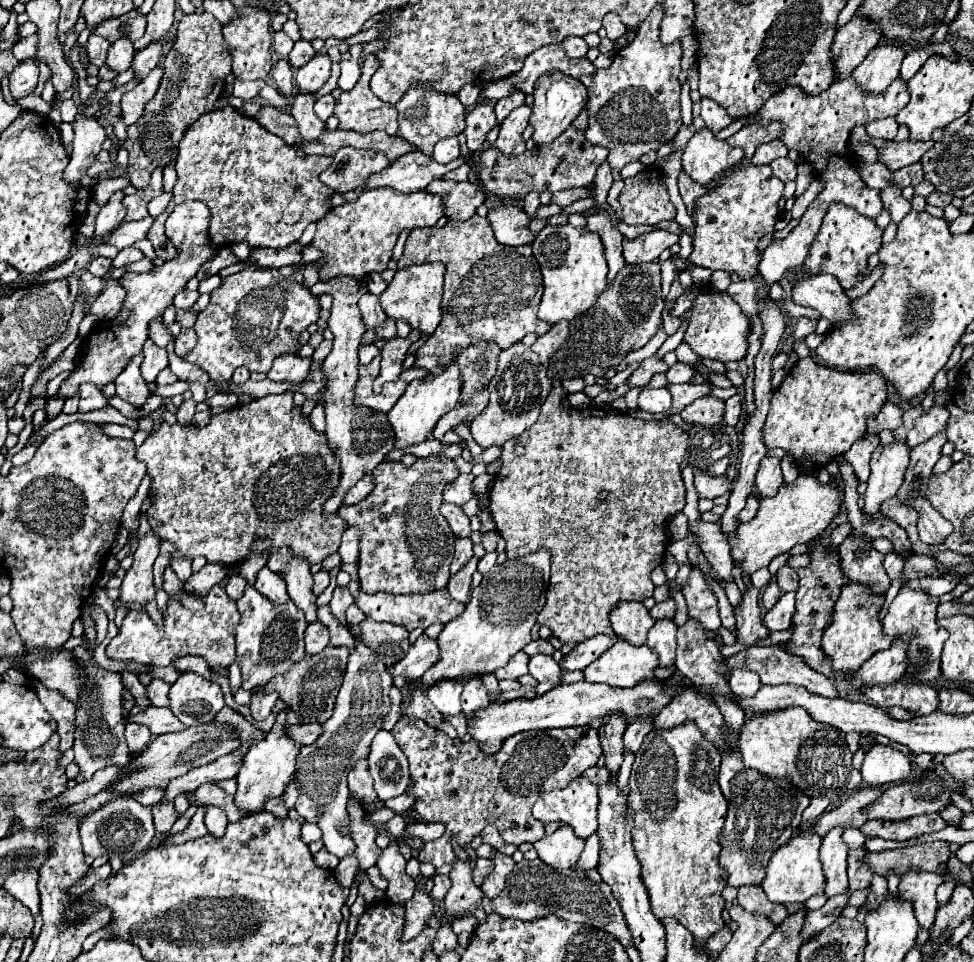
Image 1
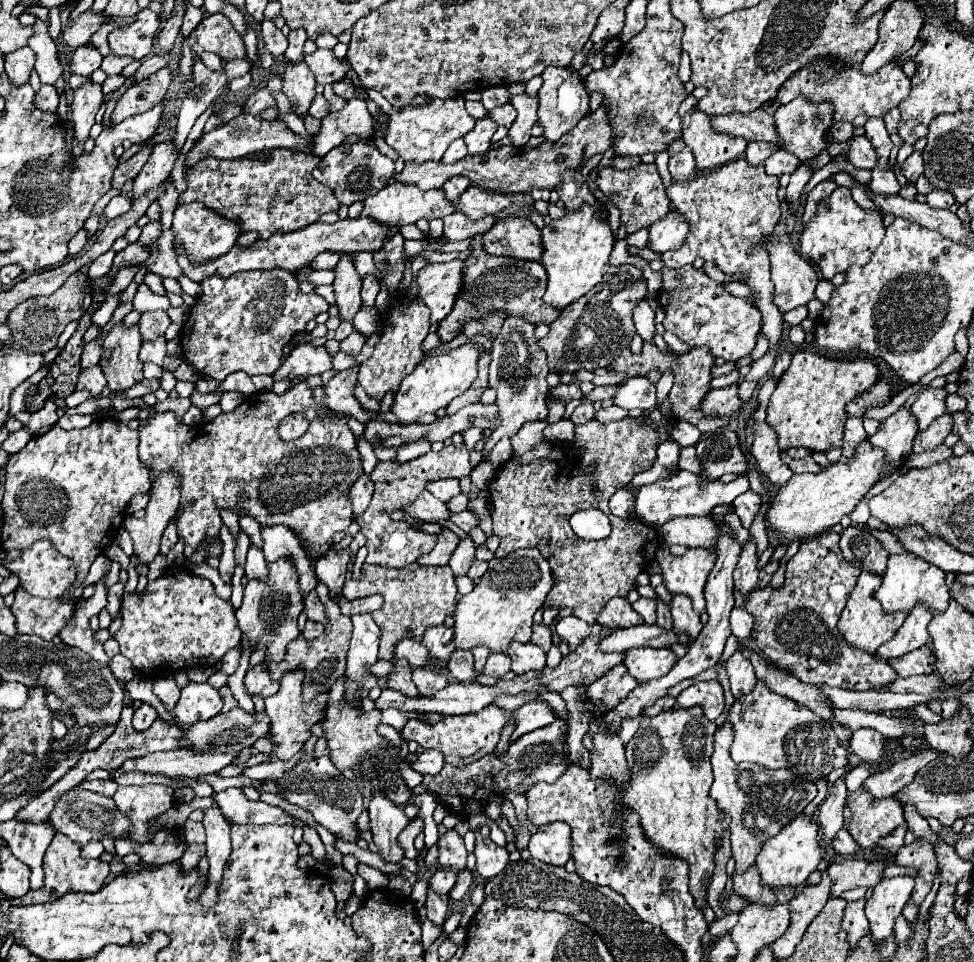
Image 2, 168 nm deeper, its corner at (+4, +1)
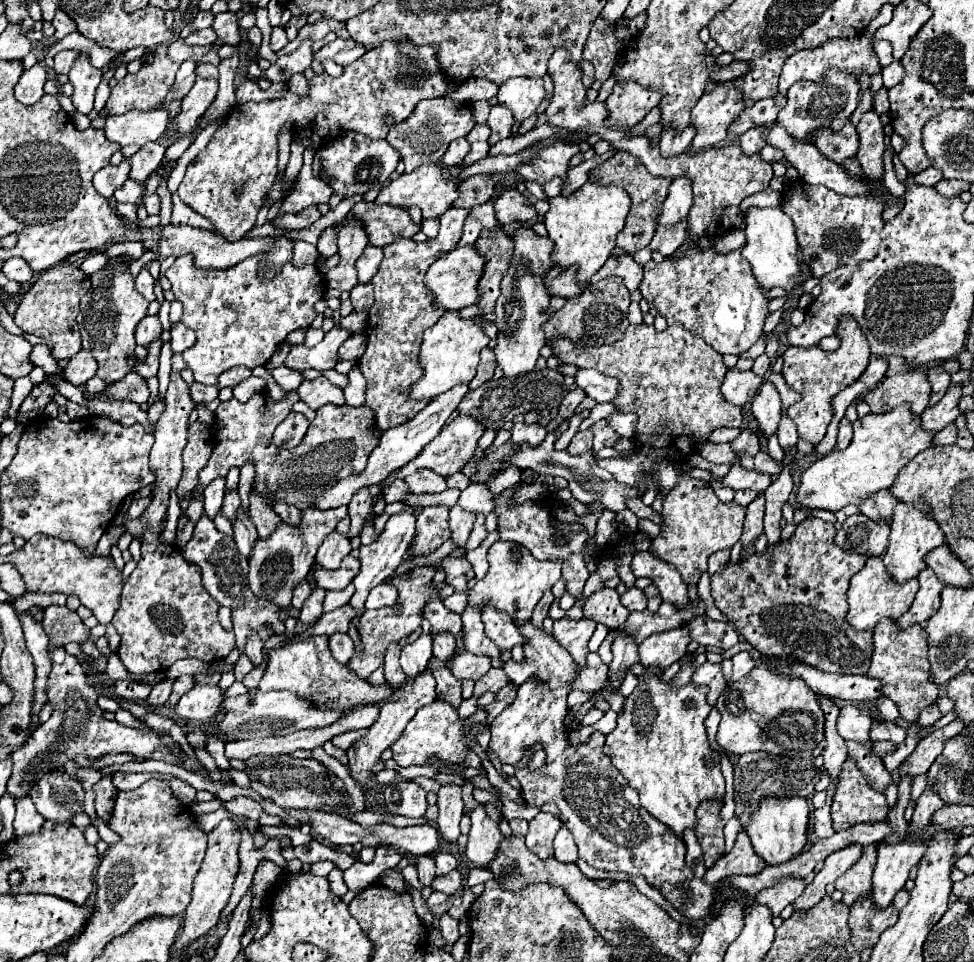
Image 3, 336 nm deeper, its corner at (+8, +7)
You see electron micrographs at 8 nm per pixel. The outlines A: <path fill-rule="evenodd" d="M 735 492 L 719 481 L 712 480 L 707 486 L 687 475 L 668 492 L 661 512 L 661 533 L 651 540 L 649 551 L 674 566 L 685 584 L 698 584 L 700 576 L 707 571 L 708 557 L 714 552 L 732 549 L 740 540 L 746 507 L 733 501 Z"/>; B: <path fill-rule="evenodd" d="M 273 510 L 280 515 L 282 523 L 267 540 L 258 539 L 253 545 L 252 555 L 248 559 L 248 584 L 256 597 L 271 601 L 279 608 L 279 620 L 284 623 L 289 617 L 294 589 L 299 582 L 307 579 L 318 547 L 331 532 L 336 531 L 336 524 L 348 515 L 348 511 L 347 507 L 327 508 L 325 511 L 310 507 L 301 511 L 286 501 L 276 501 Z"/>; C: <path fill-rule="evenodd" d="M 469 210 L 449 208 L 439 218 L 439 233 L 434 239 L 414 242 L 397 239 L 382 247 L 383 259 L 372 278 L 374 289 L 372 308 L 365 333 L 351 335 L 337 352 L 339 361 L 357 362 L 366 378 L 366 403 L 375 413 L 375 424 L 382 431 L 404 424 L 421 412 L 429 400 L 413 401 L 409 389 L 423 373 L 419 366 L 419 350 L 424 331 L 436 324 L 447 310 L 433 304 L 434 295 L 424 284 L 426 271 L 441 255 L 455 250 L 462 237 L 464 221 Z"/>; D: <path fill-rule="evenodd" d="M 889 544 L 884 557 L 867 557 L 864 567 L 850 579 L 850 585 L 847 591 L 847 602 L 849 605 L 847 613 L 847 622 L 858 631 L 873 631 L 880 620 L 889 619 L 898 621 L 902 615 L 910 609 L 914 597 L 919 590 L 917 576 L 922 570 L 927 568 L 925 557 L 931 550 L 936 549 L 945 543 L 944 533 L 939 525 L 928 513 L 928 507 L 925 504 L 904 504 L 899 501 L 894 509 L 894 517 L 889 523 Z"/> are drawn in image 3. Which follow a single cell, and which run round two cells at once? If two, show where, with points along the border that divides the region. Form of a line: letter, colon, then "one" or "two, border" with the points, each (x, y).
A: two, border (709, 485), (721, 501), (732, 501)
B: two, border (303, 511), (300, 522), (296, 526), (282, 521)
C: two, border (365, 332), (365, 349), (357, 361)
D: two, border (883, 557), (884, 569), (892, 582), (901, 584), (909, 579), (916, 578)

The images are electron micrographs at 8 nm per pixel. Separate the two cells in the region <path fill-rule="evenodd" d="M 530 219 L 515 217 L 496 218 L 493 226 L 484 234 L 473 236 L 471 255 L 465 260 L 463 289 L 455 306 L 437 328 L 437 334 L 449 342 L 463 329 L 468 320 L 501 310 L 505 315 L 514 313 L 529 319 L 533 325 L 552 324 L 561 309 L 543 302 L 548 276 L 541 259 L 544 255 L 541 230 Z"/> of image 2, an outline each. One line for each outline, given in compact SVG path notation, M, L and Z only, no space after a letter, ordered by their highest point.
M496 218L493 226L482 234L481 250L496 257L515 261L541 262L544 255L541 230L530 219Z
M482 235L473 236L471 255L465 260L463 289L457 297L455 306L437 328L437 334L444 342L449 342L463 329L468 320L501 310L505 315L514 313L529 319L533 325L552 324L561 309L543 302L548 276L541 262L515 261L513 258L496 257L481 250Z

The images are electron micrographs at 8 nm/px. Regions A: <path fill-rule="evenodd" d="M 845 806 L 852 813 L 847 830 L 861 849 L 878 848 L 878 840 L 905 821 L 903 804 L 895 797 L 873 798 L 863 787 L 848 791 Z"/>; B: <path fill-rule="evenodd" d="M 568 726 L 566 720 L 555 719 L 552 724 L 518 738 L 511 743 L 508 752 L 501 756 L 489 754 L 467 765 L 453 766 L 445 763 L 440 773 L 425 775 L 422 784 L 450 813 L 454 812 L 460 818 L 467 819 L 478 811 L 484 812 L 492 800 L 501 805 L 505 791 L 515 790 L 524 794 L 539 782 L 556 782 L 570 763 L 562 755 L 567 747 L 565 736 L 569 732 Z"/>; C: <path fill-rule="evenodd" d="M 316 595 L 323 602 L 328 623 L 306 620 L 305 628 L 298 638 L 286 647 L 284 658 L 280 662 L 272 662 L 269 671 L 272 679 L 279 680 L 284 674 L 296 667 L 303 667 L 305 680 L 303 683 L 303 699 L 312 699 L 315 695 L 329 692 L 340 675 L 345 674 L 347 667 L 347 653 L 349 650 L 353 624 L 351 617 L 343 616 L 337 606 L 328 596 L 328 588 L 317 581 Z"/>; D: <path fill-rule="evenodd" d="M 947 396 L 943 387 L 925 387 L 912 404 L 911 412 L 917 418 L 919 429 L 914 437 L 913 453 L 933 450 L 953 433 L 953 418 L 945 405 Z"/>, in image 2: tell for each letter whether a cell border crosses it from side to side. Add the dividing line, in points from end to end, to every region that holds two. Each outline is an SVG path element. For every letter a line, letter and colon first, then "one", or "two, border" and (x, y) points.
A: one
B: one
C: two, border (325, 623), (323, 631), (319, 636), (307, 639), (301, 635)
D: two, border (946, 412), (940, 414), (926, 427), (919, 430)

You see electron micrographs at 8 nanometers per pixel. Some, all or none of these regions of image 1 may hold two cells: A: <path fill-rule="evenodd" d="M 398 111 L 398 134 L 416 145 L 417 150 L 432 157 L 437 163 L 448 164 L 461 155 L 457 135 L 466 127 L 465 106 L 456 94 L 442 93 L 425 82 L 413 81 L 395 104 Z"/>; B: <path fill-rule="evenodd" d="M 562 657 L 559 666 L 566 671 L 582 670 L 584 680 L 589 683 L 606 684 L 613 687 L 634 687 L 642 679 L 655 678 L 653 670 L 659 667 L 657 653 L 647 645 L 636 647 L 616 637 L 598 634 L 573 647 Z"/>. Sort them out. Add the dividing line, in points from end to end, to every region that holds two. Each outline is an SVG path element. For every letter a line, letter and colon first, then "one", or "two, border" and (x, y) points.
A: two, border (456, 136), (452, 135), (442, 138), (433, 147), (429, 156)
B: two, border (618, 641), (614, 642), (582, 670)

